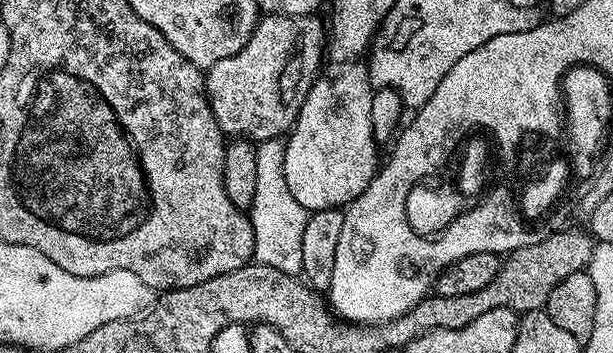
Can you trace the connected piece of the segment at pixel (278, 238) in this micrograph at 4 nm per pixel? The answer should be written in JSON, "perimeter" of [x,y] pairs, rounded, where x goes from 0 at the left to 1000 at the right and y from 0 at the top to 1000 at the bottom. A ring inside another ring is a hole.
{"perimeter":[[[460,394],[432,397],[419,416],[419,550],[413,550],[413,584],[406,592],[416,666],[414,745],[445,754],[458,776],[488,782],[491,754],[491,663],[498,663],[498,629],[504,609],[499,589],[471,550],[471,527],[462,501],[465,416]]]}

